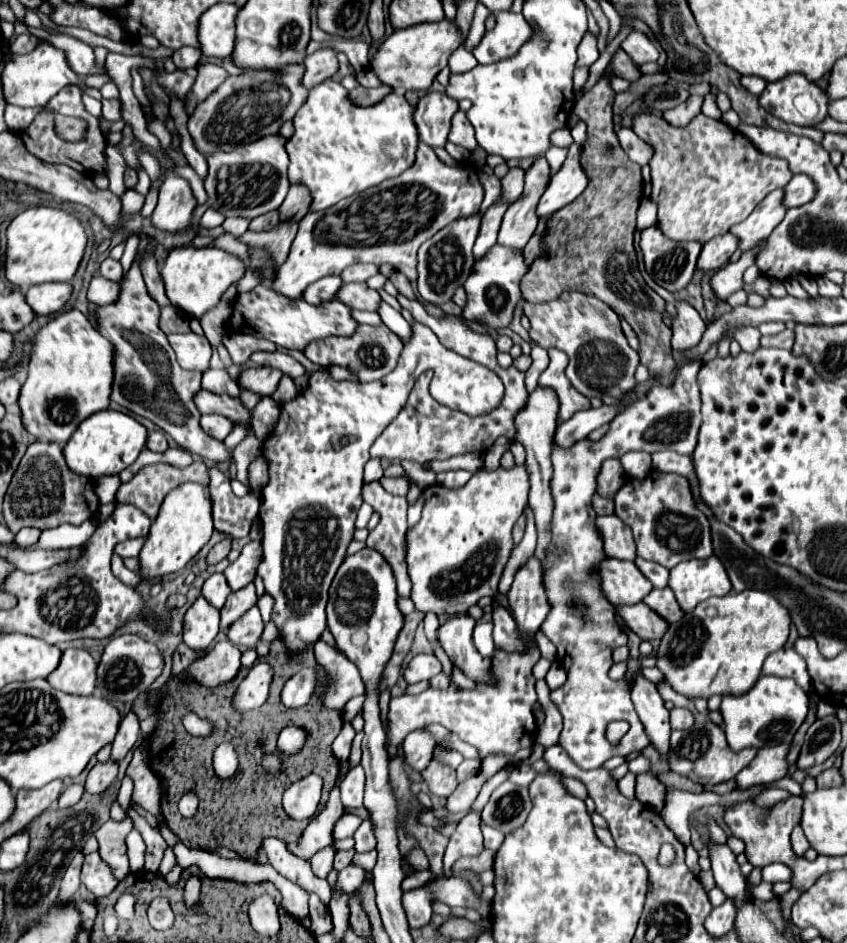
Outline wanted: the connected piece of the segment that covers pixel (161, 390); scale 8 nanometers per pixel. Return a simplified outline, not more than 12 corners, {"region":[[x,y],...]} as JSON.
{"region":[[139,265],[97,330],[115,346],[111,400],[215,464],[183,370]]}

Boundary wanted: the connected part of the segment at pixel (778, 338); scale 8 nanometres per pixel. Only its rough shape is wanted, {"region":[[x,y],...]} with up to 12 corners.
{"region":[[787,328],[775,336],[761,336],[763,348],[793,346],[793,330]]}

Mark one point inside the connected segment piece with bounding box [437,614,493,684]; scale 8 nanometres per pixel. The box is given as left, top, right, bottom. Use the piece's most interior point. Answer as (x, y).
(454, 635)

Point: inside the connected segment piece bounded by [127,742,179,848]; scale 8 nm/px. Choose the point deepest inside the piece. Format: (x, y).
(146, 789)

